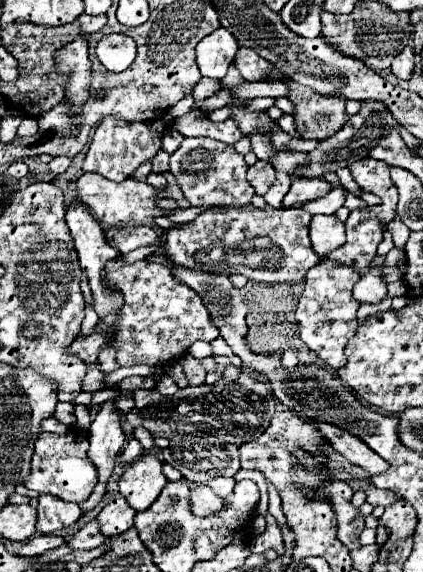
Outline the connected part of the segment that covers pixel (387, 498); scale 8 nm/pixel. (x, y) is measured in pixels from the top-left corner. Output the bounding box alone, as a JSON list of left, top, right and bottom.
[350,481,400,507]

